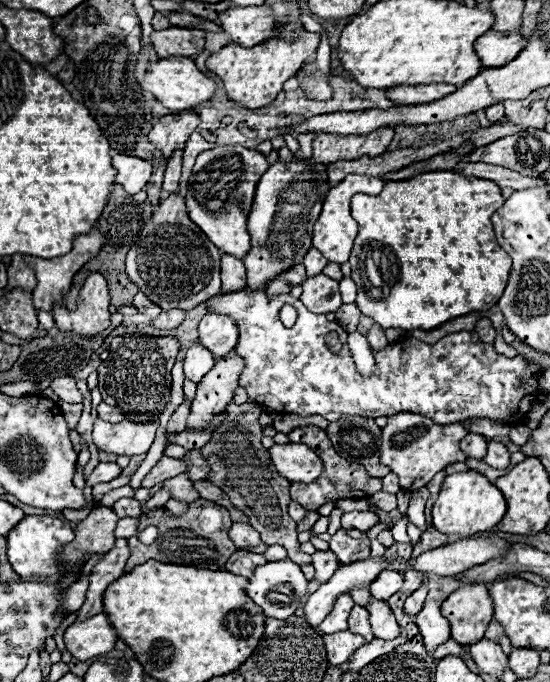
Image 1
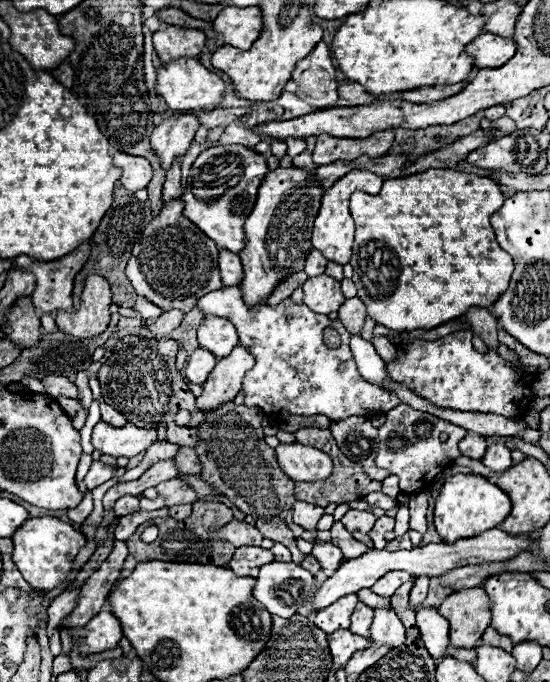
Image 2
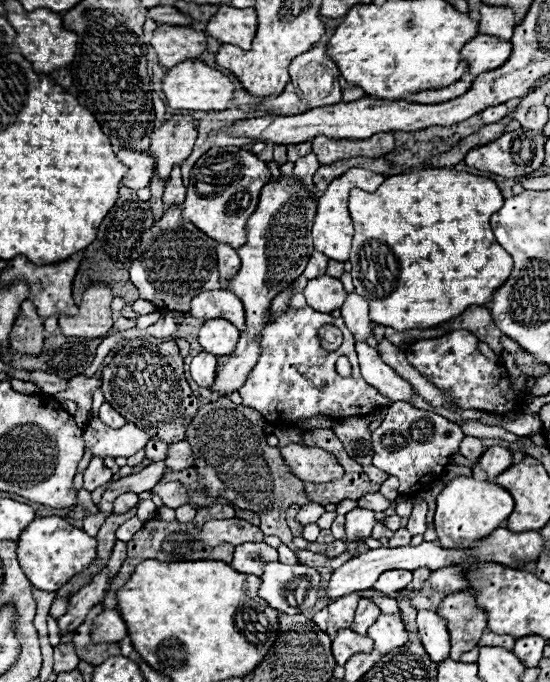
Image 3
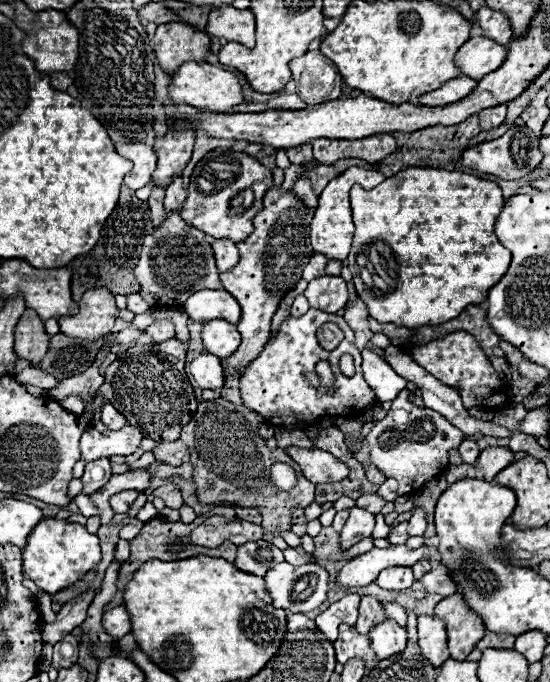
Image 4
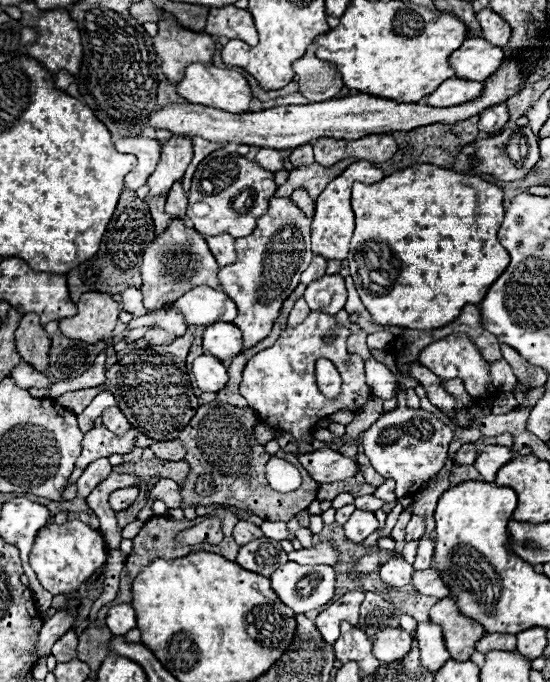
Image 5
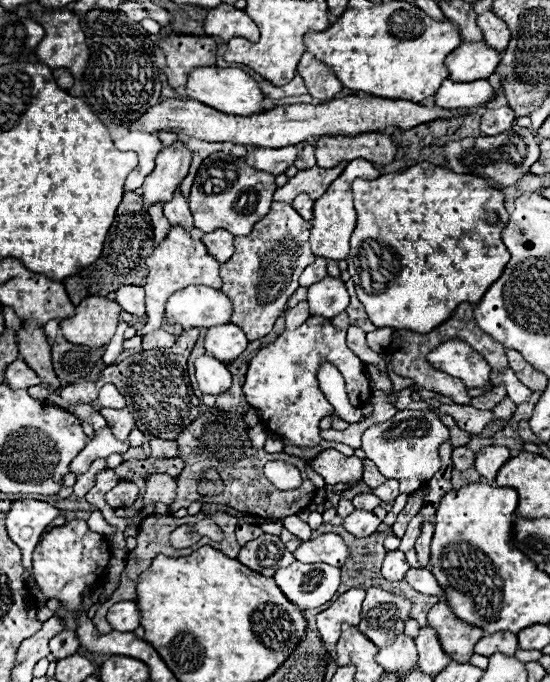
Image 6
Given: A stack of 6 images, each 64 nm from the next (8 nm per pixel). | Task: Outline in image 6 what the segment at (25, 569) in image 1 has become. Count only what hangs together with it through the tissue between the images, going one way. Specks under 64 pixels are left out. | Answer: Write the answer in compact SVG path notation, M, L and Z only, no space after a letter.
M72 520L64 526L52 528L42 534L34 554L34 574L40 590L48 598L58 598L68 610L78 610L82 604L82 592L86 586L98 580L98 568L106 568L110 560L110 546L104 536L92 532L84 520Z

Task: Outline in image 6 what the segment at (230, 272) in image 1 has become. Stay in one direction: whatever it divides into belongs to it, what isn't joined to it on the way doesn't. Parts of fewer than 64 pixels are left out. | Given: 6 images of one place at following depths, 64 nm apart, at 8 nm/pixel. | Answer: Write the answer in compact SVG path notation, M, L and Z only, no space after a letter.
M216 230L212 234L204 234L202 242L208 248L208 252L222 264L228 262L234 254L234 244L232 244L232 234L226 230Z

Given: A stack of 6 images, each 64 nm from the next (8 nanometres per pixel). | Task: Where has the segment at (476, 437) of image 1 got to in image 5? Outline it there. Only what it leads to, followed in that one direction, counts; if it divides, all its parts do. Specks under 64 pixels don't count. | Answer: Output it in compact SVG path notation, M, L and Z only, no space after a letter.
M462 444L462 448L456 452L456 464L474 464L478 458L478 452L474 444Z

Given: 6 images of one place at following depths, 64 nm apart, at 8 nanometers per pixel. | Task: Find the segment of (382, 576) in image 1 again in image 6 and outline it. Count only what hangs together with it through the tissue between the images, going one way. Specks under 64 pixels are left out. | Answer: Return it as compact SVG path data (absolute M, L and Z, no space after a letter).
M392 550L386 554L384 562L382 562L382 576L390 582L402 582L406 572L408 572L408 562L406 562L406 556L404 552L400 550Z

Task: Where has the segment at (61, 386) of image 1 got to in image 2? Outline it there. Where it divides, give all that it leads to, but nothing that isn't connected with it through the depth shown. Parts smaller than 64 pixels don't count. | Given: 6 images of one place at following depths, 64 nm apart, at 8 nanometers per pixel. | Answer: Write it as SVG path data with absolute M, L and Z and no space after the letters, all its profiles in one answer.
M44 378L42 384L46 388L46 394L52 398L58 398L58 396L66 396L72 400L78 398L78 388L68 378Z

